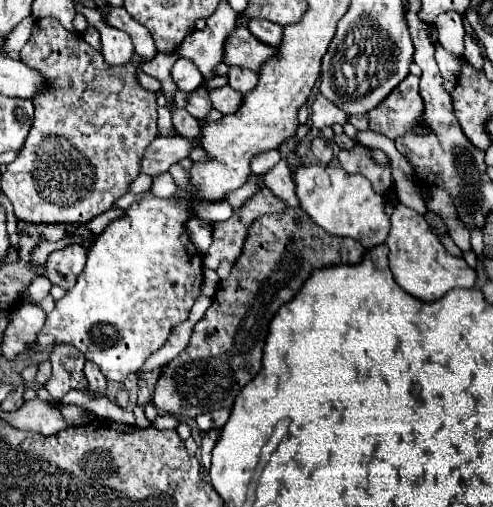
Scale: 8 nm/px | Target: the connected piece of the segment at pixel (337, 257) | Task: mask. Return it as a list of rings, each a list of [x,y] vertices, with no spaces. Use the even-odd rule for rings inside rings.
[[[289,207],[281,213],[257,217],[249,227],[241,257],[235,261],[231,275],[221,281],[211,307],[193,325],[189,345],[165,365],[155,385],[153,405],[161,413],[177,417],[197,417],[215,409],[229,409],[241,387],[261,369],[261,347],[275,311],[291,301],[315,269],[341,263],[355,265],[361,257],[361,243],[325,233],[303,209]]]

